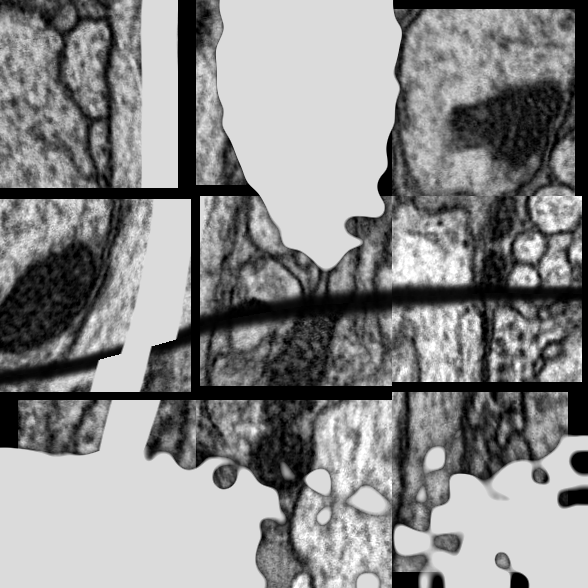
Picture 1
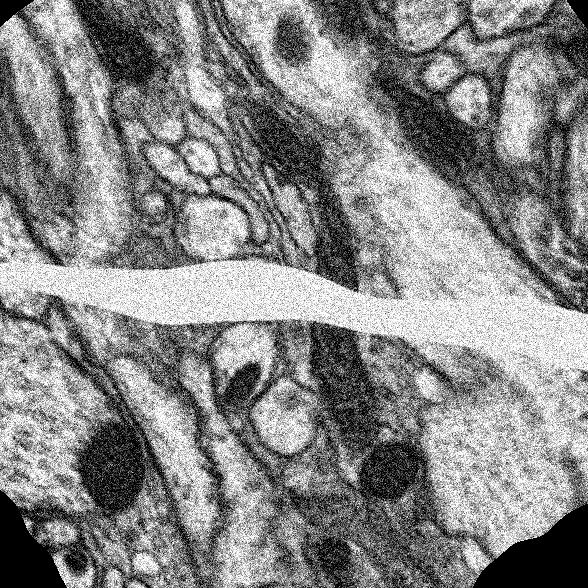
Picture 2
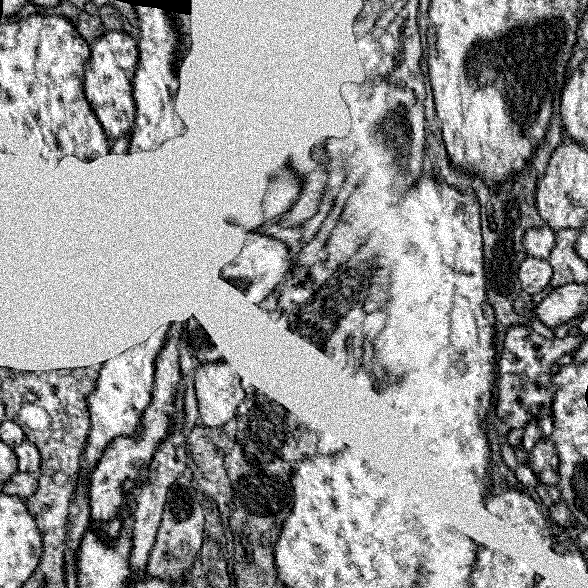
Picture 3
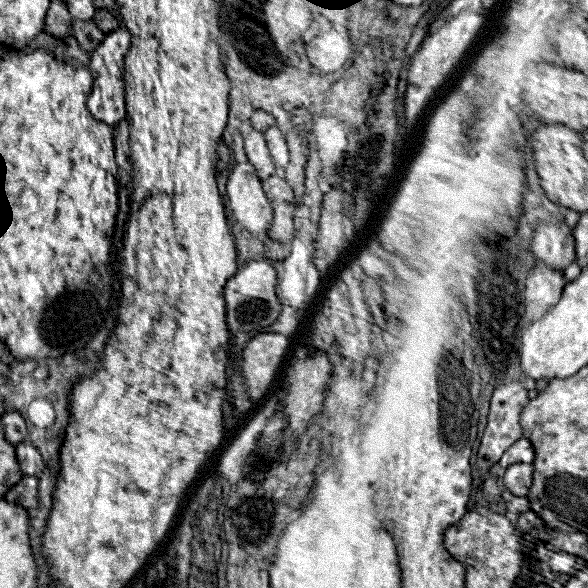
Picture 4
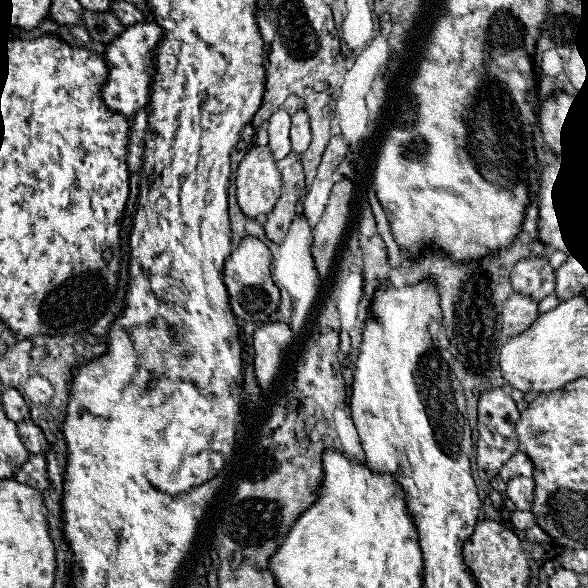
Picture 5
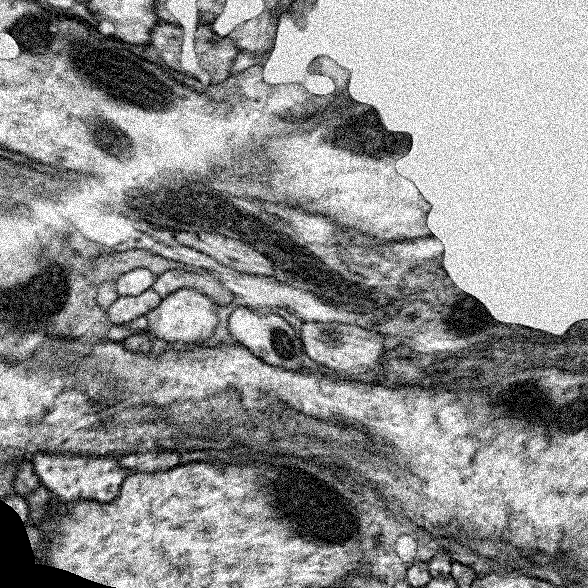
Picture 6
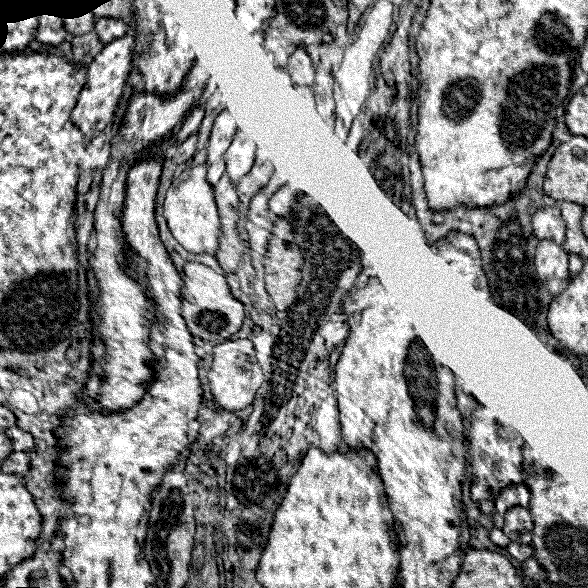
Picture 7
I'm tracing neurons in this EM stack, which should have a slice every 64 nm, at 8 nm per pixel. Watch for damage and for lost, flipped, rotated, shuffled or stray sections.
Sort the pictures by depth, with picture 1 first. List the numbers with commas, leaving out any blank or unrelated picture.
1, 3, 2, 7, 6, 5, 4

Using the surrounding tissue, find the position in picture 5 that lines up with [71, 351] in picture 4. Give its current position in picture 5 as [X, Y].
[71, 333]

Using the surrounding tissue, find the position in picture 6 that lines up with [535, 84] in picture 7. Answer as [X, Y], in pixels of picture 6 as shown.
[85, 58]

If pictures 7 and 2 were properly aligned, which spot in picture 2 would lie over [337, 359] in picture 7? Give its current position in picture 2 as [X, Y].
[397, 289]

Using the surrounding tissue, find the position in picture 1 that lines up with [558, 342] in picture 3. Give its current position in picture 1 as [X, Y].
[543, 329]

